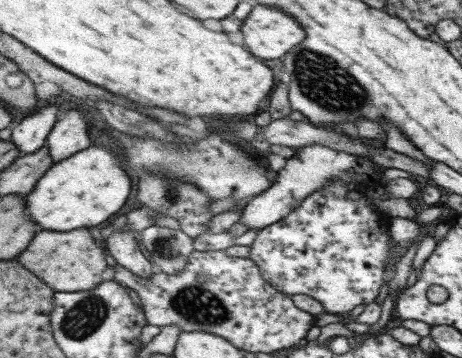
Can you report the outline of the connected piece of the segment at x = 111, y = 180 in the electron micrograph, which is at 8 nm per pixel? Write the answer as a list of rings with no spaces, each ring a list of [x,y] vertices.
[[[91,144],[73,156],[53,163],[51,168],[45,171],[43,177],[37,181],[35,188],[25,196],[25,210],[27,210],[27,216],[41,230],[69,232],[75,228],[87,228],[105,222],[109,216],[113,216],[115,212],[119,212],[125,206],[130,191],[131,180],[128,172],[125,171],[121,155],[113,150]]]

